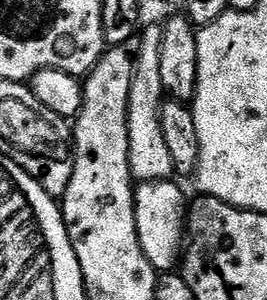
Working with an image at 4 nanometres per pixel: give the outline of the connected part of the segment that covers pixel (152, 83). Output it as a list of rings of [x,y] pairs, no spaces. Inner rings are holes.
[[[159,24],[143,26],[139,34],[140,53],[135,54],[132,82],[130,83],[130,99],[128,100],[128,134],[130,135],[130,171],[137,182],[167,181],[173,176],[170,163],[170,150],[166,148],[166,139],[162,135],[160,109],[164,106],[166,94],[162,87],[162,28]]]

